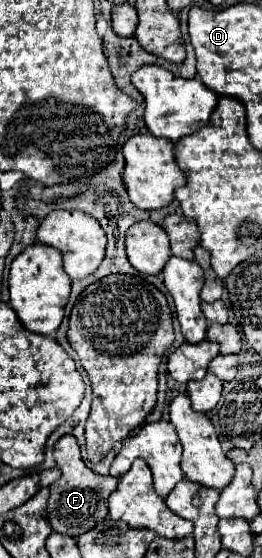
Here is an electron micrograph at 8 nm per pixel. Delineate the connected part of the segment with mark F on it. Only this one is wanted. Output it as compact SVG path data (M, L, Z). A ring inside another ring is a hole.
M62 436L54 446L54 458L62 476L50 484L50 498L48 498L48 520L54 532L78 538L80 534L92 530L98 522L108 518L108 498L118 486L118 478L114 476L100 476L86 468L80 456L80 446L74 436Z

